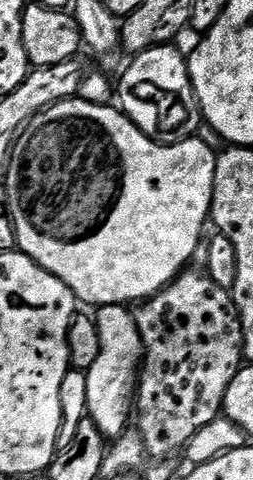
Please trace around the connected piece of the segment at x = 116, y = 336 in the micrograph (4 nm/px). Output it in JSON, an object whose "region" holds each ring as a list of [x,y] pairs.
{"region":[[[123,304],[100,305],[96,309],[95,319],[99,330],[99,358],[95,358],[95,366],[85,372],[88,419],[99,426],[106,438],[116,438],[130,427],[131,413],[139,391],[139,373],[143,363],[139,326],[133,312]]]}

